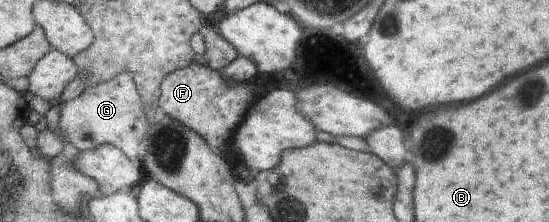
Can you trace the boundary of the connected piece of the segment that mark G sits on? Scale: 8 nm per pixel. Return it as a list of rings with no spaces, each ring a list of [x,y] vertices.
[[[127,71],[105,83],[86,86],[78,97],[59,104],[59,132],[77,151],[93,151],[99,146],[113,145],[135,162],[139,143],[147,131],[147,121],[138,86]]]

